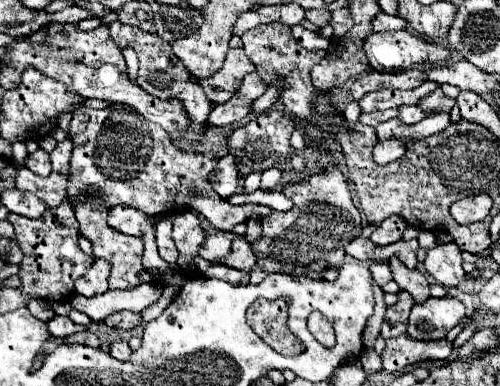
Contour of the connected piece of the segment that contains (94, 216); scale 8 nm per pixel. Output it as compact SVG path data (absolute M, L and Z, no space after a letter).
M88 195L86 201L78 201L76 207L76 219L80 223L80 235L84 235L86 239L90 239L94 243L94 257L102 257L102 259L108 259L112 263L112 273L110 273L110 289L120 289L120 291L126 291L126 289L134 289L138 287L140 283L150 283L152 277L144 271L140 259L142 259L142 241L138 237L132 237L132 235L124 235L116 229L112 229L106 219L108 219L108 213L110 209L104 205L104 195Z

